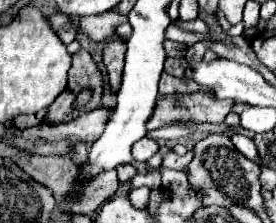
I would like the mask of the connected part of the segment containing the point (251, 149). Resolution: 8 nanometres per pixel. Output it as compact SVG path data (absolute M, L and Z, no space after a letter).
M232 135L232 143L238 147L238 151L244 155L244 157L248 157L250 161L256 161L256 163L260 163L260 155L258 155L258 149L256 149L256 143L250 139L250 137L246 137L246 135Z

